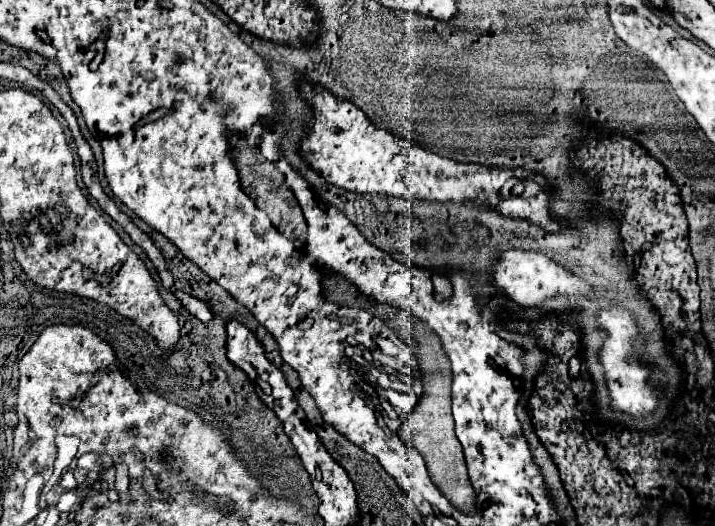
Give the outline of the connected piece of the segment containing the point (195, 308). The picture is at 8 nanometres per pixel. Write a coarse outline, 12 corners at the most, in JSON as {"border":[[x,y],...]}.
{"border":[[176,293],[180,303],[200,321],[214,317],[206,301]]}

